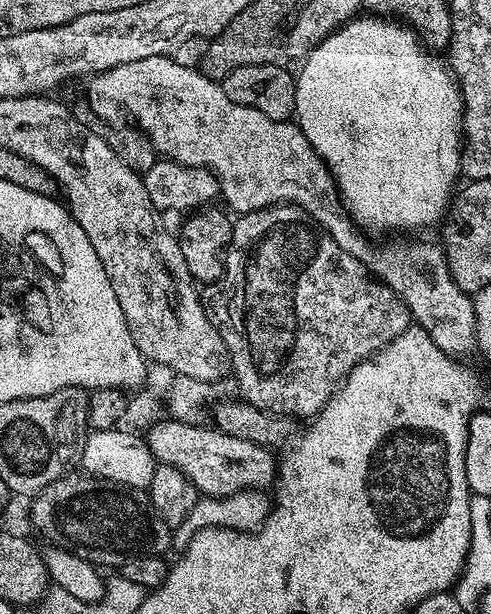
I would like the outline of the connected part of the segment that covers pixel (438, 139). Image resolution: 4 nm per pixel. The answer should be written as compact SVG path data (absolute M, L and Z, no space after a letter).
M355 17L349 23L345 23L338 31L333 31L331 35L324 41L320 41L320 45L316 45L306 54L306 58L301 60L299 71L296 71L296 82L294 84L294 114L298 127L304 133L304 137L308 137L308 141L312 145L312 149L321 157L323 163L326 164L333 182L336 184L336 190L340 196L341 202L352 211L353 215L361 221L362 224L376 231L422 231L425 227L437 228L439 224L446 218L447 211L450 210L450 204L456 194L456 186L454 182L460 179L462 169L462 149L464 146L464 136L462 134L462 92L458 89L458 81L454 77L453 71L450 70L447 60L439 57L437 54L431 53L426 44L422 42L417 30L409 25L403 25L401 22L395 21L390 17L366 17L370 19L362 19L363 17Z

